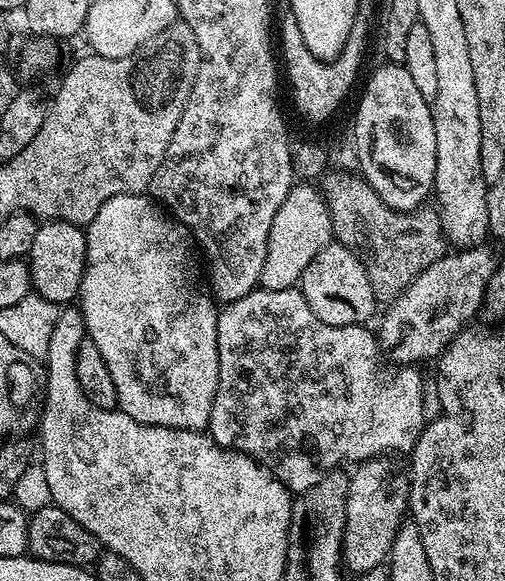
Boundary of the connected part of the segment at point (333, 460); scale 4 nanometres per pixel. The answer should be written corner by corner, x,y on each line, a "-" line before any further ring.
300,289
291,290
253,290
247,296
228,303
217,316
217,347
219,348
219,380
215,400
211,404
211,416
207,433
220,446
238,450
249,458
265,466
281,483
294,495
304,494
305,491
315,488
323,476
327,476
335,469
344,467
344,462
360,464
369,458
382,456
408,455
415,448
419,436
425,430
427,421
424,418
424,390
426,379
421,379
421,374
416,365
405,364
394,372
390,378
380,378
373,374
373,366
369,362
361,362
361,326
332,326
323,324
315,312
311,312
311,304
307,304

